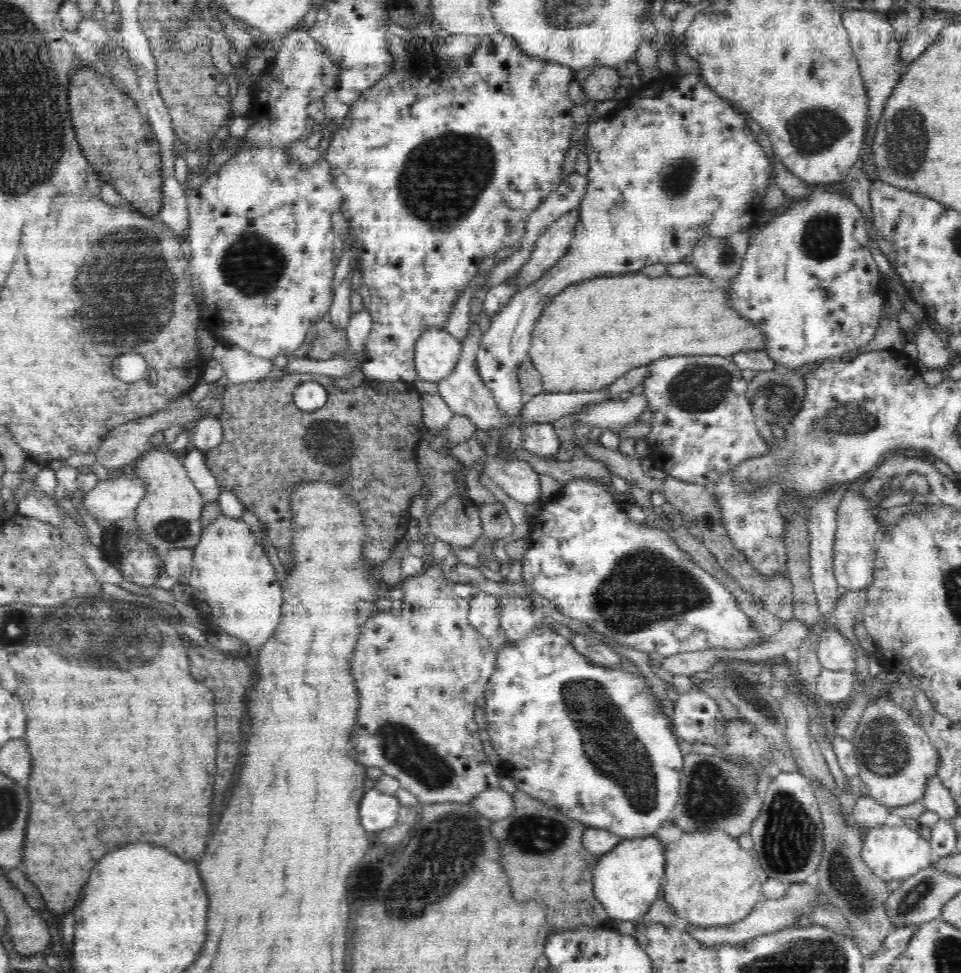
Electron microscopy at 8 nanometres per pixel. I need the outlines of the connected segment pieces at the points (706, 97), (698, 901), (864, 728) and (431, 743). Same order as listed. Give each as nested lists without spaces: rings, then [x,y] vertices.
[[[684,74],[680,79],[674,80],[668,84],[668,80],[660,80],[658,84],[652,84],[650,88],[636,92],[626,106],[620,110],[610,112],[608,116],[601,118],[596,123],[590,124],[585,134],[587,140],[586,154],[589,160],[589,174],[586,194],[579,205],[579,219],[576,223],[574,236],[572,237],[571,247],[566,255],[562,256],[556,264],[546,270],[542,274],[542,278],[538,278],[536,282],[532,282],[530,286],[522,288],[508,301],[508,304],[500,312],[492,316],[489,329],[482,335],[480,346],[476,351],[476,366],[484,385],[489,386],[490,392],[493,393],[497,407],[505,411],[505,415],[509,420],[515,419],[519,409],[522,408],[523,392],[519,389],[518,372],[522,362],[526,360],[528,351],[531,345],[531,336],[534,325],[546,306],[547,302],[552,300],[554,295],[562,292],[566,287],[569,287],[573,282],[582,279],[594,278],[602,275],[623,275],[626,273],[638,273],[645,266],[651,264],[672,264],[674,262],[682,262],[683,258],[690,257],[696,244],[707,237],[724,237],[734,234],[734,232],[742,232],[744,228],[754,228],[752,224],[752,216],[756,218],[756,204],[760,203],[761,195],[770,184],[772,178],[773,167],[770,165],[770,159],[758,144],[758,138],[754,136],[750,127],[746,123],[746,118],[742,113],[734,109],[733,103],[718,96],[706,82],[702,82],[700,75]]]
[[[694,831],[678,833],[678,836],[673,840],[673,842],[665,847],[665,878],[662,884],[664,889],[665,901],[673,908],[674,912],[677,914],[680,921],[684,921],[687,924],[698,925],[701,927],[721,927],[724,925],[729,925],[738,920],[742,920],[749,915],[749,912],[754,908],[754,905],[762,900],[764,896],[761,894],[760,886],[758,885],[758,876],[754,868],[754,858],[748,850],[740,847],[736,837],[729,835],[724,831]]]
[[[879,695],[871,700],[863,710],[860,725],[855,733],[848,738],[852,743],[859,768],[858,776],[868,789],[867,794],[886,806],[904,806],[912,801],[920,801],[928,778],[934,777],[939,761],[938,751],[929,743],[925,730],[921,728],[913,713],[903,710],[887,695]]]
[[[441,565],[426,566],[426,568],[416,576],[402,579],[399,587],[402,589],[402,614],[396,616],[392,612],[377,612],[377,614],[362,626],[362,635],[358,639],[354,650],[354,660],[350,664],[351,673],[355,680],[355,687],[358,693],[358,716],[356,726],[354,726],[353,740],[353,760],[362,766],[378,766],[383,774],[393,776],[400,783],[400,788],[405,788],[411,792],[419,802],[428,806],[434,802],[460,802],[466,806],[476,798],[479,792],[486,789],[498,788],[498,780],[500,776],[494,770],[488,757],[482,750],[482,742],[478,738],[478,726],[474,722],[474,710],[476,710],[476,702],[480,696],[484,696],[484,690],[488,686],[488,680],[497,666],[497,651],[492,648],[490,642],[485,636],[478,633],[467,620],[469,614],[468,599],[462,599],[454,593],[454,583],[444,577]]]

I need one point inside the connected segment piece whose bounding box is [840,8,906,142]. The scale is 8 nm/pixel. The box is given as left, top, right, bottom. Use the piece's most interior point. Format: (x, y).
(874, 42)

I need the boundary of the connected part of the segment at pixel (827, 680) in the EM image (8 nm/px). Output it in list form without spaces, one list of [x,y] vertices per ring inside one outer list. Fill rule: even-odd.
[[[824,669],[816,680],[816,692],[823,704],[840,702],[853,696],[857,689],[852,671]]]

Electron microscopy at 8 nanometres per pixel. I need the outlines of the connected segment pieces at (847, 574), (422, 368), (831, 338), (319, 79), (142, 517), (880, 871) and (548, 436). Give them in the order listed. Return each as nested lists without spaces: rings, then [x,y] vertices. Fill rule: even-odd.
[[[850,484],[836,512],[836,534],[834,542],[833,573],[840,587],[850,592],[867,589],[873,582],[876,546],[879,537],[878,517],[874,514],[875,504],[860,495],[862,485]]]
[[[444,327],[427,328],[415,342],[414,362],[418,378],[438,383],[458,364],[461,340]]]
[[[833,184],[814,185],[816,188],[809,196],[807,201],[793,202],[787,199],[785,206],[778,209],[778,214],[766,224],[766,226],[757,230],[756,235],[752,235],[751,244],[743,259],[740,272],[733,278],[728,279],[727,303],[742,318],[754,322],[754,326],[760,332],[763,332],[766,340],[764,341],[763,351],[775,362],[776,365],[786,366],[794,370],[798,368],[815,368],[818,364],[824,362],[832,362],[836,358],[842,358],[841,354],[858,350],[862,346],[866,346],[868,342],[872,342],[878,326],[880,326],[880,318],[882,318],[882,308],[884,308],[885,298],[882,292],[886,291],[883,284],[882,273],[878,270],[878,266],[874,263],[874,259],[870,252],[870,240],[864,224],[864,217],[861,210],[852,202],[851,197],[846,196]]]
[[[299,25],[297,28],[290,30],[283,34],[279,40],[278,52],[275,54],[274,61],[267,65],[257,80],[257,83],[252,88],[254,96],[255,111],[251,112],[247,117],[254,121],[244,141],[246,146],[240,148],[230,160],[226,161],[224,166],[216,168],[212,172],[211,178],[196,192],[186,196],[189,210],[189,230],[188,242],[191,249],[191,260],[188,262],[188,273],[191,275],[191,292],[200,292],[203,301],[199,303],[199,314],[201,315],[201,326],[210,330],[218,343],[240,347],[260,358],[267,358],[272,360],[278,355],[285,355],[291,357],[295,350],[298,350],[310,330],[310,326],[316,322],[321,321],[322,316],[329,312],[334,298],[334,291],[332,288],[334,275],[334,262],[332,262],[332,250],[334,249],[334,241],[336,234],[332,229],[330,216],[334,212],[340,211],[342,208],[342,193],[336,187],[331,176],[331,168],[326,160],[318,160],[310,165],[304,165],[300,161],[296,161],[292,155],[287,152],[287,149],[296,142],[301,140],[308,141],[308,132],[306,126],[306,119],[309,118],[307,107],[310,102],[320,100],[326,96],[326,92],[338,82],[340,71],[338,65],[332,61],[330,56],[325,56],[321,46],[307,33],[308,28]]]
[[[150,448],[129,470],[145,484],[145,495],[132,513],[141,539],[157,548],[160,557],[172,549],[196,546],[203,531],[201,516],[205,500],[188,476],[183,462],[169,450]]]
[[[905,824],[892,827],[882,825],[868,829],[866,838],[862,841],[860,854],[862,860],[866,863],[866,867],[870,868],[875,876],[885,882],[913,876],[921,869],[930,866],[936,858],[930,843],[923,839],[918,831],[914,830],[914,827]]]
[[[528,423],[521,436],[522,448],[528,452],[555,460],[560,448],[560,439],[554,431],[553,423]]]

